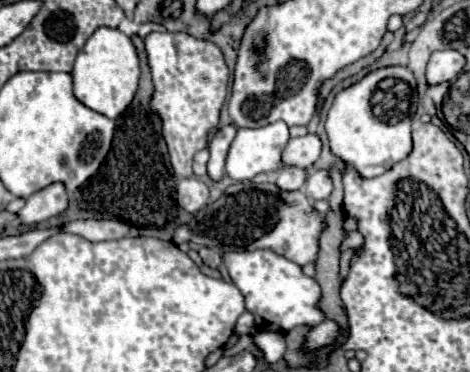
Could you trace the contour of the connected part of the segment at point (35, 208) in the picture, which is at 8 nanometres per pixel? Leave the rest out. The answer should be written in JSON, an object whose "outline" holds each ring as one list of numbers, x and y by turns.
{"outline":[[49,184,25,200,25,206,17,212,21,224,39,224,47,218,61,214,67,208,67,192,63,184]]}

